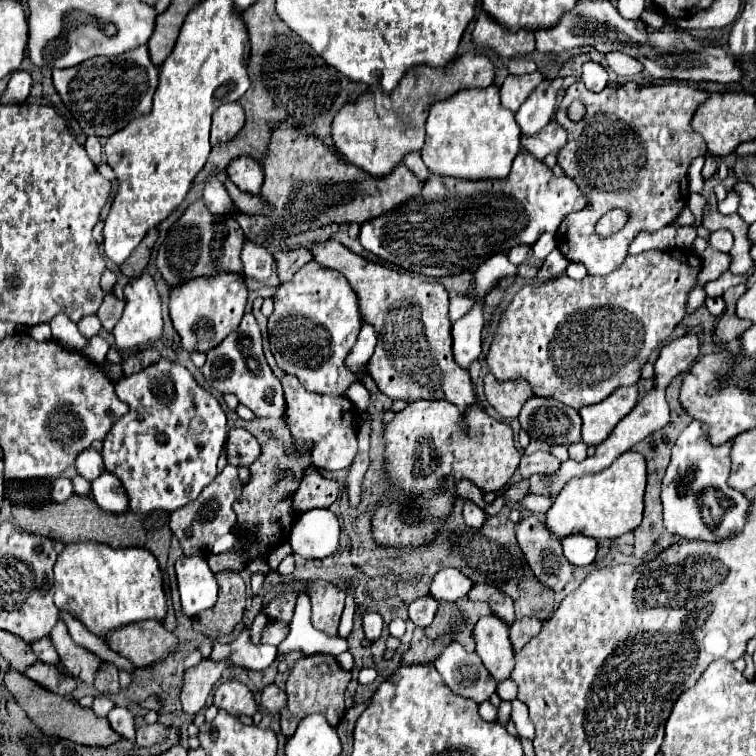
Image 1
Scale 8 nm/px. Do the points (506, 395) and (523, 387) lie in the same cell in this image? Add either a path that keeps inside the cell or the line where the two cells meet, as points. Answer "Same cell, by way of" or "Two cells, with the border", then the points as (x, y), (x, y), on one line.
Same cell, by way of (510, 394)

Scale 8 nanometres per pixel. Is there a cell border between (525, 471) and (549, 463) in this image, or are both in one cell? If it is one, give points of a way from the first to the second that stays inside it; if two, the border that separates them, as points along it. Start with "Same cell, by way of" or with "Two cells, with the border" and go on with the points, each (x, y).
Same cell, by way of (537, 468)

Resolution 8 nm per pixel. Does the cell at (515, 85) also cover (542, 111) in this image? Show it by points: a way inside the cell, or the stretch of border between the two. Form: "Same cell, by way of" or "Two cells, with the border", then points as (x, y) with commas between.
Two cells, with the border (515, 113), (524, 105), (524, 102), (529, 100), (529, 97), (542, 85), (542, 82), (546, 80)

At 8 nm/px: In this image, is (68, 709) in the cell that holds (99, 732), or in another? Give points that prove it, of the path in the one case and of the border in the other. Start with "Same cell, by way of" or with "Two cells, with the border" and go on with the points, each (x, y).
Same cell, by way of (81, 723)

